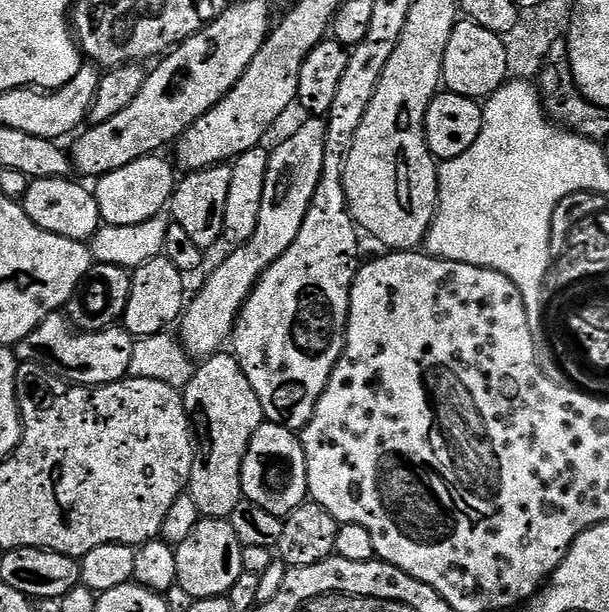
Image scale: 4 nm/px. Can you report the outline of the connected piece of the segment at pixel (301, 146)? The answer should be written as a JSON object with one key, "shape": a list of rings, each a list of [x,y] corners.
{"shape":[[[310,116],[287,142],[270,152],[268,174],[265,176],[260,222],[247,243],[237,245],[232,255],[207,275],[189,301],[178,324],[178,336],[184,349],[196,358],[214,355],[231,339],[234,325],[256,282],[280,255],[296,240],[303,226],[308,206],[315,196],[323,174],[324,150],[327,144],[326,121]]]}

